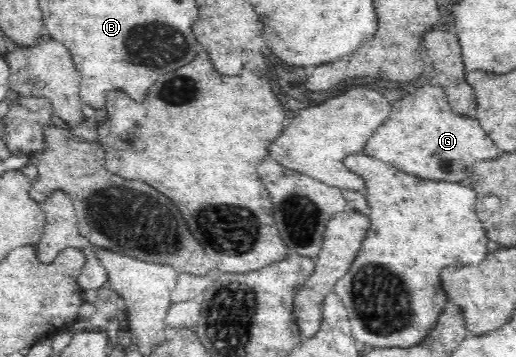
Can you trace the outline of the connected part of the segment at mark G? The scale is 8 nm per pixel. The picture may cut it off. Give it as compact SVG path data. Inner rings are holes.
M423 82L417 95L409 95L393 107L389 119L371 135L362 152L407 174L453 183L461 181L457 171L471 173L475 163L499 157L499 149L480 126L480 121L474 115L461 117L453 113L447 105L447 97L441 86Z

